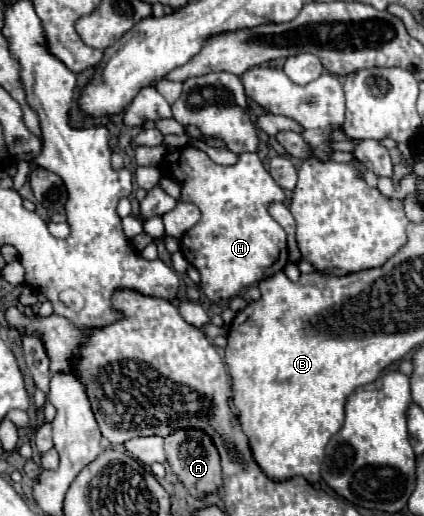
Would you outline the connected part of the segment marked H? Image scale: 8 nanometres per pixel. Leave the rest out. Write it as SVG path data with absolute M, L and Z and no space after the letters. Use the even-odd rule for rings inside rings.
M180 147L168 151L162 161L158 163L158 169L164 177L178 177L180 189L180 201L194 203L202 217L200 221L184 233L180 239L180 251L182 255L198 269L200 273L200 289L206 293L212 301L228 301L236 297L246 287L282 271L288 263L288 249L286 249L286 233L280 223L272 219L268 213L268 205L272 201L284 201L282 189L276 185L276 181L270 177L266 167L262 165L260 157L256 153L242 153L238 155L238 163L234 165L216 165L202 149L196 147Z

